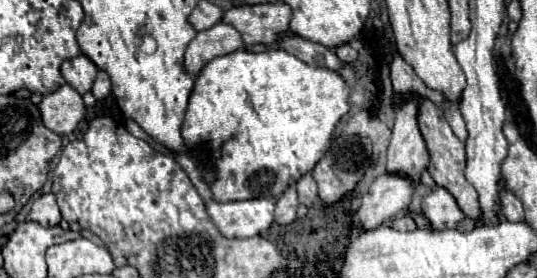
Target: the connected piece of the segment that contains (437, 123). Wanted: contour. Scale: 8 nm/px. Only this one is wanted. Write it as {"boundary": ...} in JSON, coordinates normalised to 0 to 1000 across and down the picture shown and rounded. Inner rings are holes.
{"boundary":[[[788,360],[784,388],[780,388],[780,460],[784,460],[784,482],[795,511],[795,532],[799,532],[799,554],[803,554],[803,590],[795,597],[803,640],[810,647],[814,669],[825,669],[855,734],[855,748],[862,755],[862,770],[877,791],[885,791],[885,806],[899,806],[896,777],[899,777],[899,755],[892,741],[892,705],[888,705],[888,683],[870,655],[866,640],[866,518],[844,489],[836,446],[829,439],[829,424],[818,424],[818,410],[806,424],[803,417],[803,388],[799,388],[799,360]]]}

